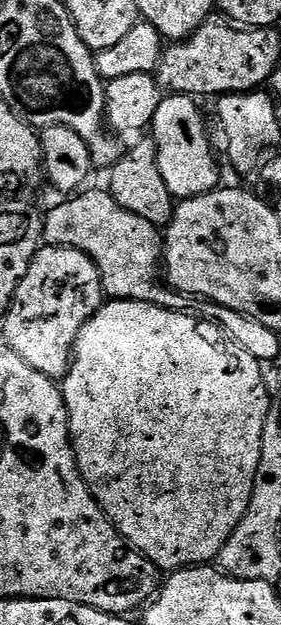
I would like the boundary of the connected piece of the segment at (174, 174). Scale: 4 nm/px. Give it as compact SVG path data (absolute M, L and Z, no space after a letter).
M167 93L156 108L152 123L152 137L158 149L158 167L168 192L175 200L195 198L209 190L219 189L218 162L214 159L214 146L210 143L210 130L206 118L189 94Z

